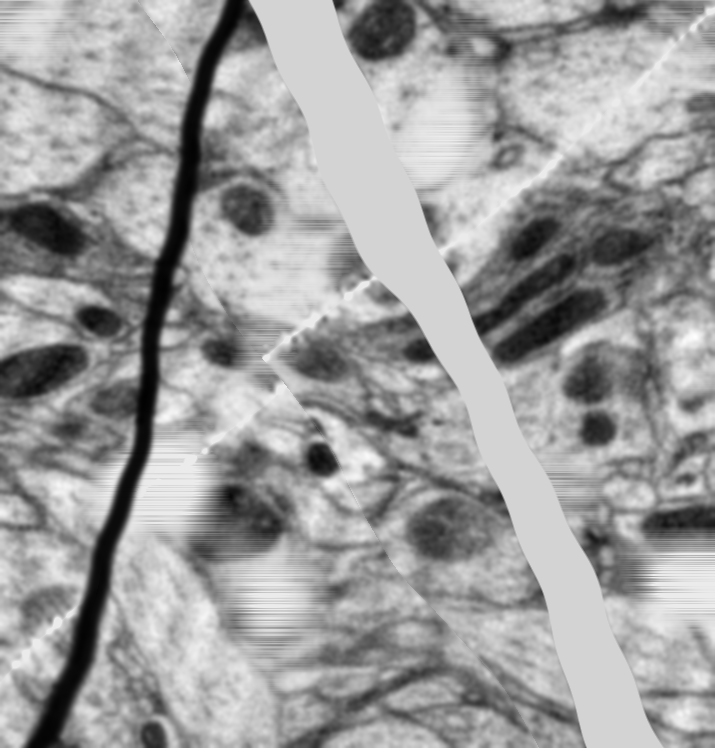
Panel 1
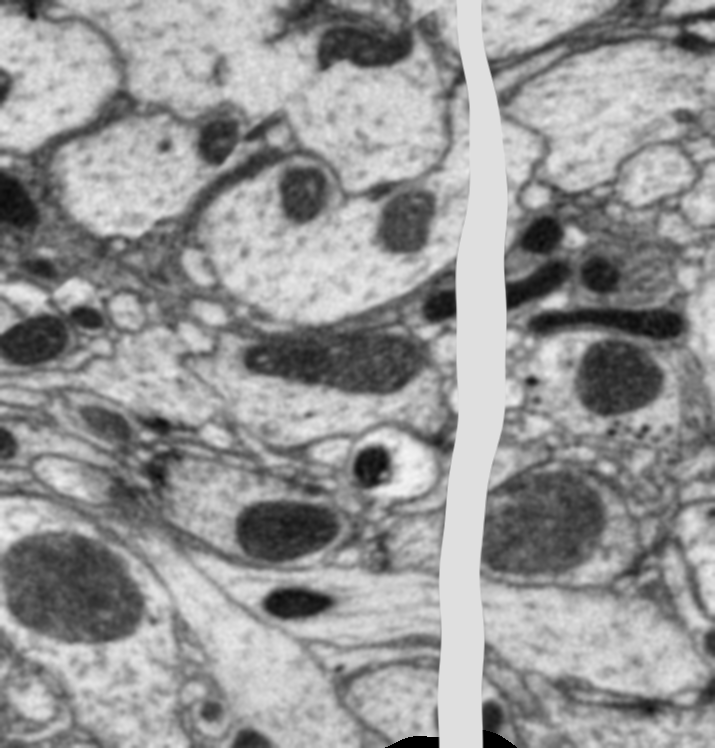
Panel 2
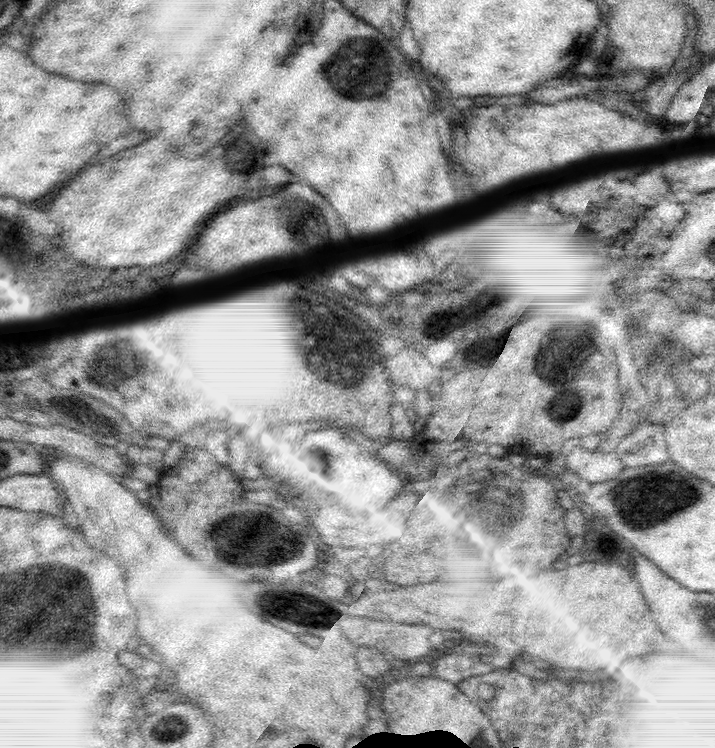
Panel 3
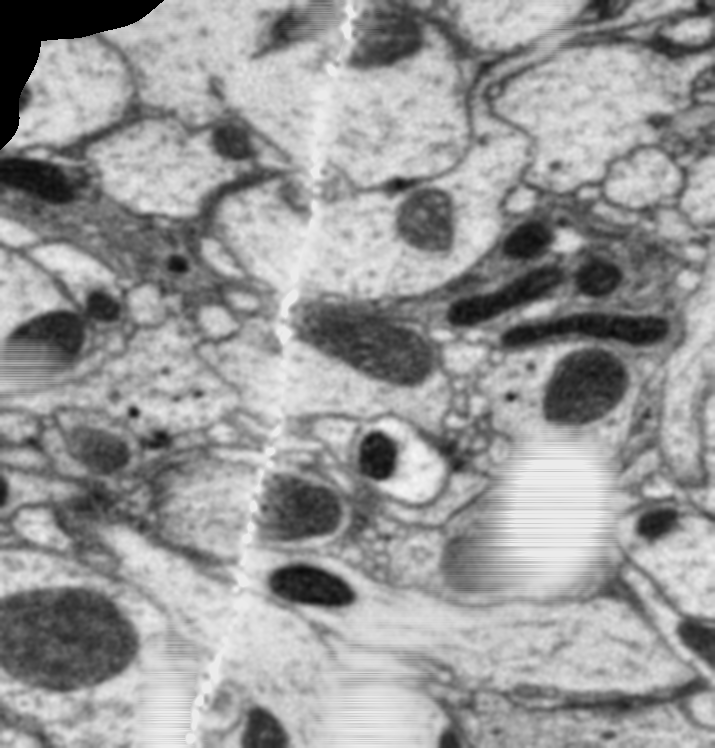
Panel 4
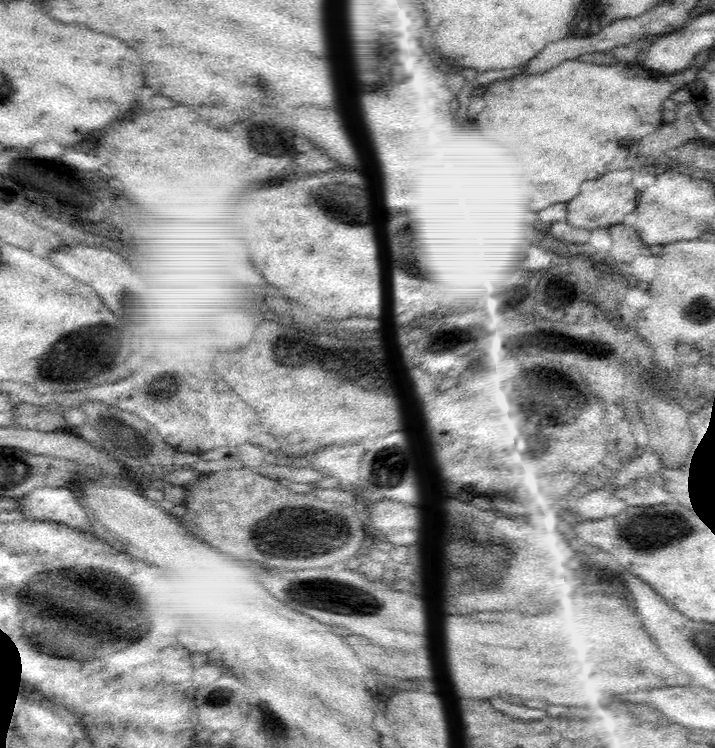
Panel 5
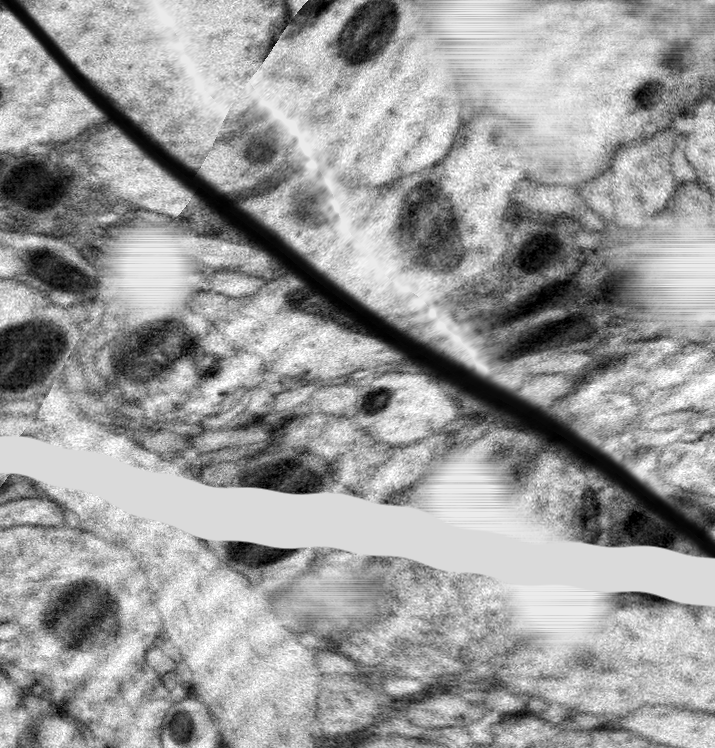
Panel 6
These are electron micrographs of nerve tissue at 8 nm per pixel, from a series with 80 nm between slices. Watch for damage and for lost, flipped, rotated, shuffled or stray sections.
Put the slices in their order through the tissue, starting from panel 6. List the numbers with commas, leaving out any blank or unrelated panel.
6, 1, 3, 5, 4, 2

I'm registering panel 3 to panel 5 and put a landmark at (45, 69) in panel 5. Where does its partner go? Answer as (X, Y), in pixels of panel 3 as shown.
(31, 116)

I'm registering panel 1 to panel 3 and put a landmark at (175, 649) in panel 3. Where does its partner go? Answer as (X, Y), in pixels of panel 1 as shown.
(158, 657)

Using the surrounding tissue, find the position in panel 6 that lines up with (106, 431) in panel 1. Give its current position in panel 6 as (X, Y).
(135, 390)

